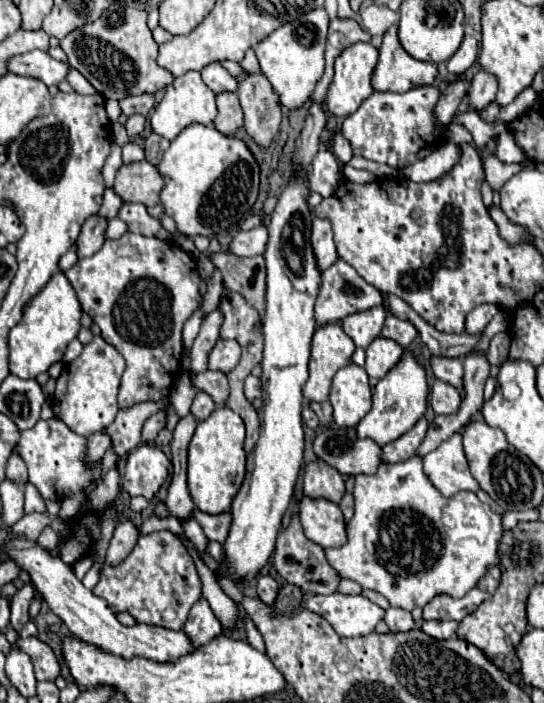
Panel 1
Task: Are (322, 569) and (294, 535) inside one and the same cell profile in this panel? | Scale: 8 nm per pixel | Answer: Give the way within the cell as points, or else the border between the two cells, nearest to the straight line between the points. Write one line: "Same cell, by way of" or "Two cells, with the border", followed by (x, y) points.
Same cell, by way of (313, 549)

